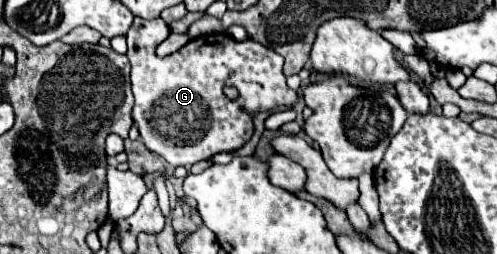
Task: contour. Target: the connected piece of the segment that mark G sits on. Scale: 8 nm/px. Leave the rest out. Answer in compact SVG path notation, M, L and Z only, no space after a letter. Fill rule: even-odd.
M135 19L127 31L127 57L131 63L131 77L133 77L133 119L139 127L143 143L147 149L161 155L173 167L191 167L197 161L211 159L221 151L237 151L247 143L247 137L253 135L253 113L261 111L261 105L285 105L291 101L289 97L299 97L297 91L289 89L285 83L285 75L281 71L283 59L273 49L253 41L235 41L231 35L225 33L211 33L189 41L177 52L157 57L157 45L167 39L169 27L167 23L157 19ZM235 87L239 91L237 99L229 99L223 89Z

